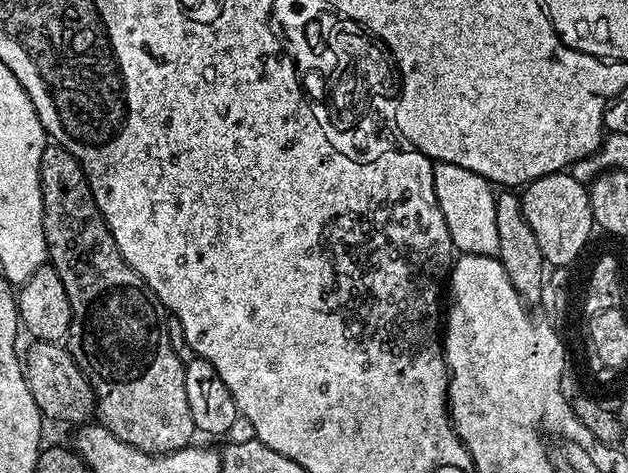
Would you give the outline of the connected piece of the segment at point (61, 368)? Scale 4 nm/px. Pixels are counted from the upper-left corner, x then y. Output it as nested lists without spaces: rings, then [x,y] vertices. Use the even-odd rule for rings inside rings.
[[[40,340],[32,344],[34,346],[26,354],[24,351],[23,369],[31,396],[35,396],[35,404],[39,404],[42,415],[57,422],[88,423],[95,414],[95,395],[88,376],[78,368],[77,361],[64,345]]]

